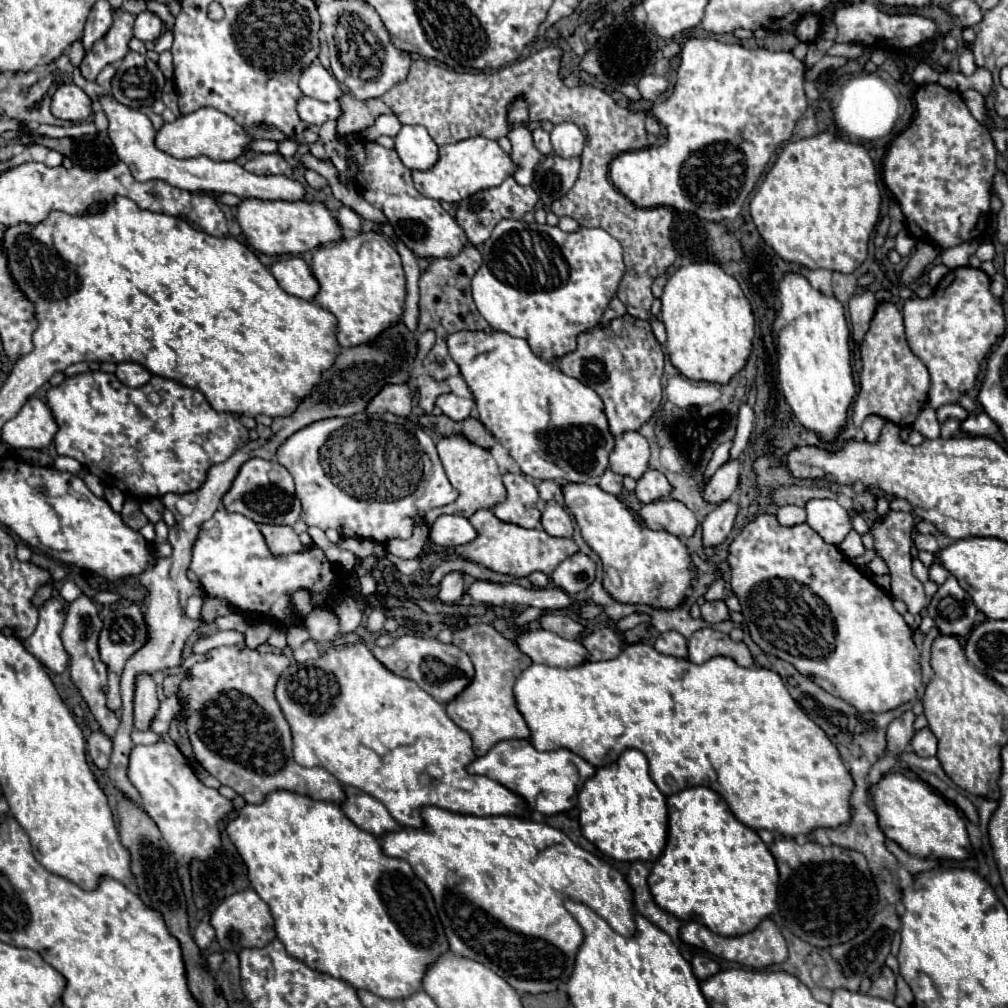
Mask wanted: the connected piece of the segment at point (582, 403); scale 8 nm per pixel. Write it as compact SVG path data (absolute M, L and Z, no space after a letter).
M458 332L448 338L448 350L458 362L462 376L474 394L480 422L502 446L508 448L510 456L518 462L524 474L536 480L556 482L588 482L604 474L608 468L608 456L614 450L614 436L608 428L604 404L592 388L532 354L526 340L504 332Z

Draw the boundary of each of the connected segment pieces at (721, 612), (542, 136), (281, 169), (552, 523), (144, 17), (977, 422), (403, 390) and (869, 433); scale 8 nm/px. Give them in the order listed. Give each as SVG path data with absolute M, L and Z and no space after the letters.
M722 600L702 602L700 610L702 610L702 620L706 620L708 624L716 624L716 622L722 622L728 618L728 608Z
M536 128L532 132L532 138L534 138L534 146L538 148L540 154L550 154L552 152L552 144L550 144L550 134L544 132L542 128Z
M276 152L274 154L256 154L256 156L252 156L244 164L244 170L252 172L252 174L284 174L284 176L292 176L292 168Z
M554 500L548 502L544 508L542 528L550 536L560 536L560 538L572 538L572 530L574 530L568 512L562 506L558 506Z
M140 12L136 16L136 24L134 24L134 36L142 42L146 40L158 40L160 34L164 32L164 24L160 20L158 14L154 12Z
M980 412L970 414L966 420L962 420L962 430L974 436L992 436L998 432L998 426L986 412Z
M386 384L366 406L368 412L392 412L396 416L408 416L412 410L412 394L408 384Z
M870 416L870 418L864 420L862 430L864 430L864 436L866 436L868 442L876 442L876 440L878 440L878 434L880 434L884 422L886 422L886 420L880 418L880 416Z

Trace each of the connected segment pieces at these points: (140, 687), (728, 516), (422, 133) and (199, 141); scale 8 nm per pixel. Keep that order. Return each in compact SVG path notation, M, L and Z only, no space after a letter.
M142 674L136 682L136 696L134 696L134 726L136 730L150 730L150 722L154 720L160 708L160 700L156 696L156 684L148 674Z
M722 502L718 504L702 522L704 532L704 546L718 546L726 540L726 536L732 530L734 518L736 518L736 504L734 502Z
M402 126L394 144L398 158L410 170L428 170L438 160L438 146L424 126Z
M200 108L192 114L176 118L174 122L164 122L162 128L156 132L154 142L162 152L174 158L208 156L212 160L234 160L246 152L250 138L246 138L246 130L238 126L230 116L214 108Z

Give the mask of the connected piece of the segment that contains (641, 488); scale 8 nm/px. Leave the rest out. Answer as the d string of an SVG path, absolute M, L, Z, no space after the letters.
M648 470L640 480L638 480L638 486L636 486L636 496L640 502L644 504L650 504L650 502L656 502L664 496L668 496L672 492L672 486L670 482L666 480L666 476L658 470Z

